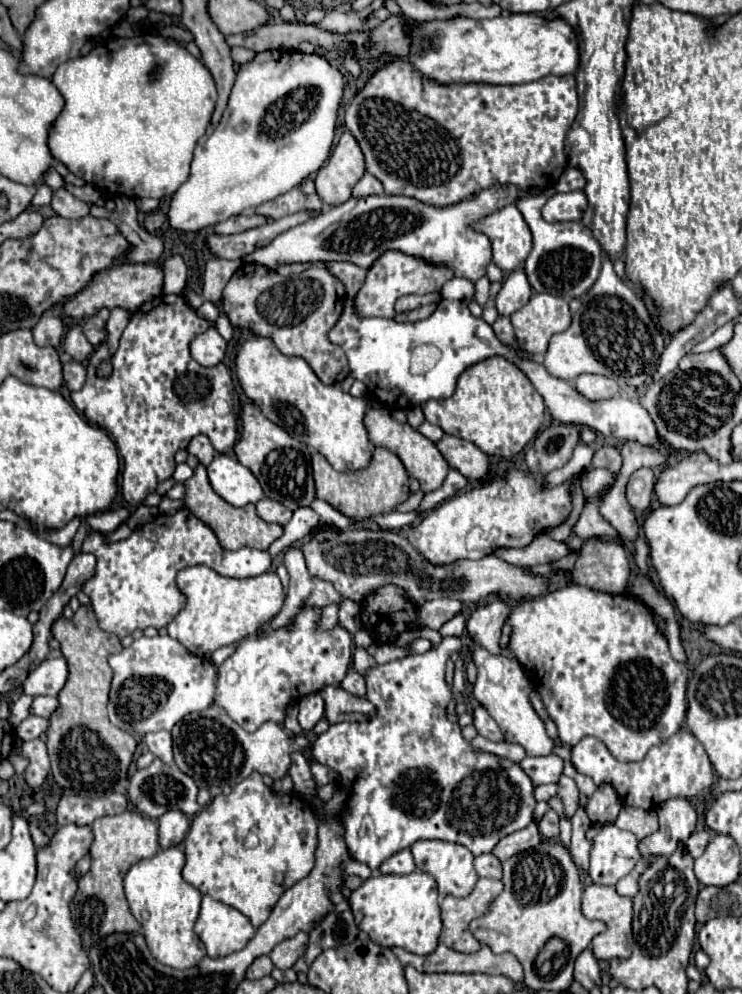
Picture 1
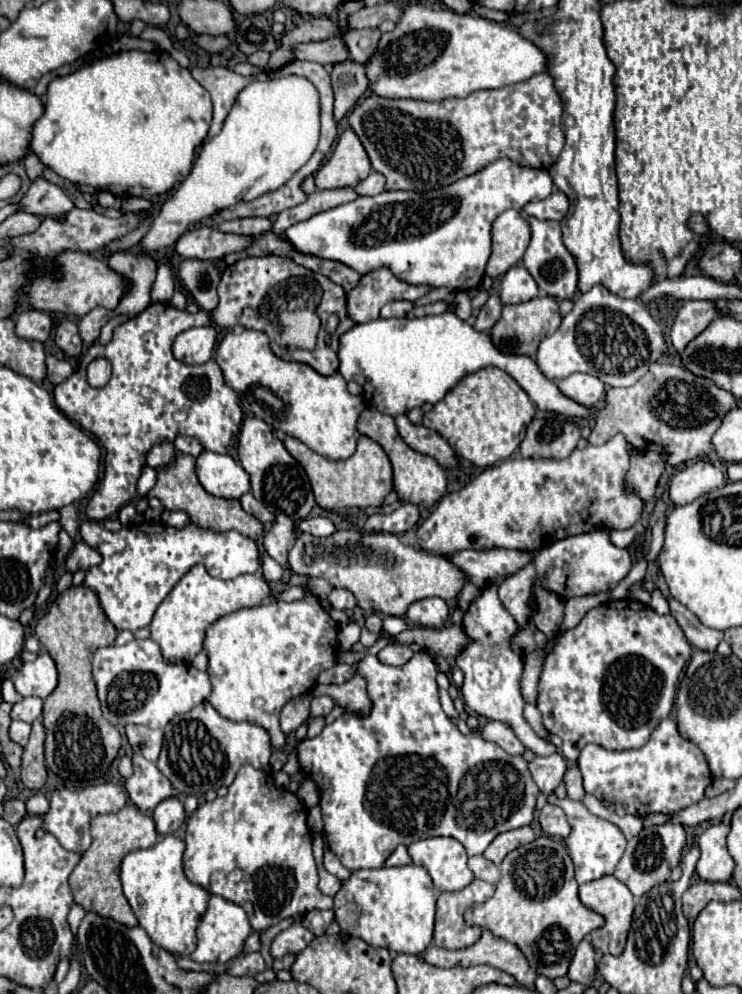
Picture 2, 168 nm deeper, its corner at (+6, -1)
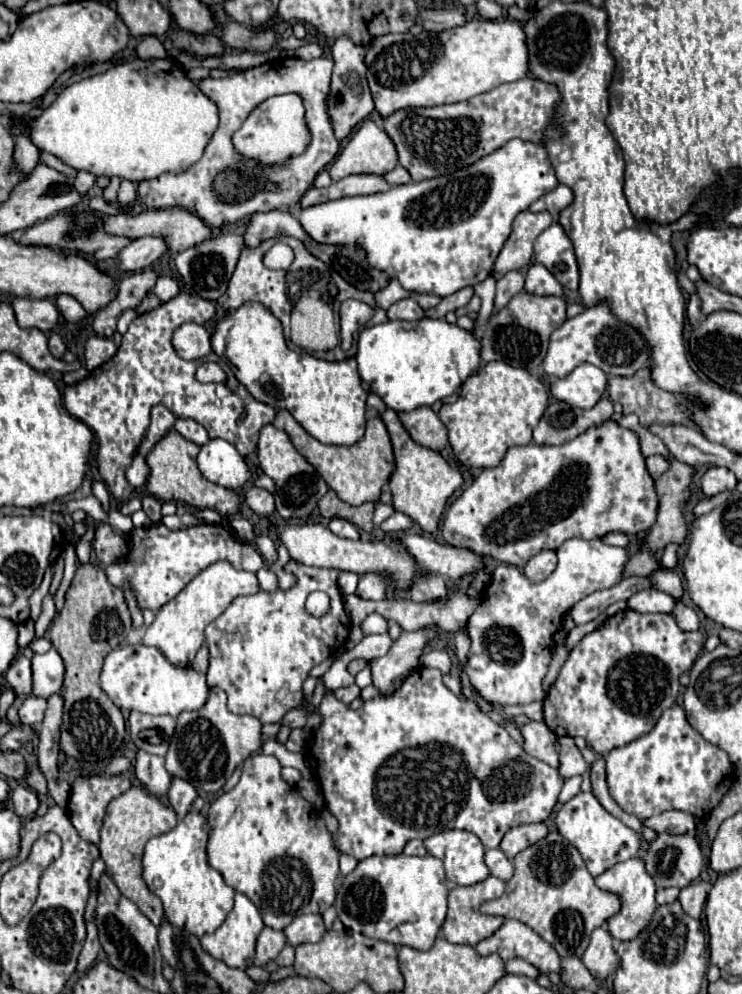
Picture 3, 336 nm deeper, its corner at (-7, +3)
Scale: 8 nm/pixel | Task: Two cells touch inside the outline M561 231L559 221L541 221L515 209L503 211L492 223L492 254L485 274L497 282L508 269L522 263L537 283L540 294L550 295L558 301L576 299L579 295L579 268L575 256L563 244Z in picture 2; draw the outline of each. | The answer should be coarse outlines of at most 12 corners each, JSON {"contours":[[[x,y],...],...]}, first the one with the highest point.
{"contours":[[[507,209],[491,228],[485,274],[496,282],[522,262],[531,231],[520,210]],[[525,216],[521,263],[540,294],[579,295],[579,268],[560,222]]]}

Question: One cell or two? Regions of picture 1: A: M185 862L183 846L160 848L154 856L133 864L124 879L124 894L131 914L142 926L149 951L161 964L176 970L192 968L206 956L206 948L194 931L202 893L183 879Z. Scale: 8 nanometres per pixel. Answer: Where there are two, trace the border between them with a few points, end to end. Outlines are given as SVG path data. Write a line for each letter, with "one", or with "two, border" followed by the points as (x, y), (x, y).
A: one

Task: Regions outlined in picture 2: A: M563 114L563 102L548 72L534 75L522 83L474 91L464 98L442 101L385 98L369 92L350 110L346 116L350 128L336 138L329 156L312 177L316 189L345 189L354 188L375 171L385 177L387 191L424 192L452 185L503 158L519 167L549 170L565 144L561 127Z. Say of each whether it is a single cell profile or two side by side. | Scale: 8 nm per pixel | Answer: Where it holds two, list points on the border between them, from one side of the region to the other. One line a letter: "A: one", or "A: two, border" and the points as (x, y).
A: two, border (350, 127), (364, 148), (372, 170)

